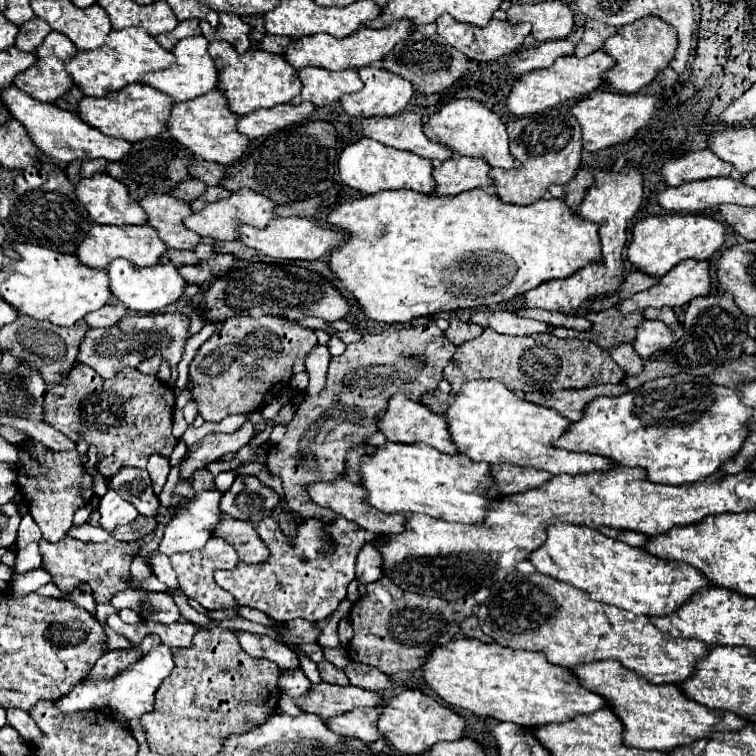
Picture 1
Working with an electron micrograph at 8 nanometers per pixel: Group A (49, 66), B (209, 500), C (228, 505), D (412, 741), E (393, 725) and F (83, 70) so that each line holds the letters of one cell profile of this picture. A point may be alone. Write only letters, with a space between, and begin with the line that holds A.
A
B
C
D E
F

